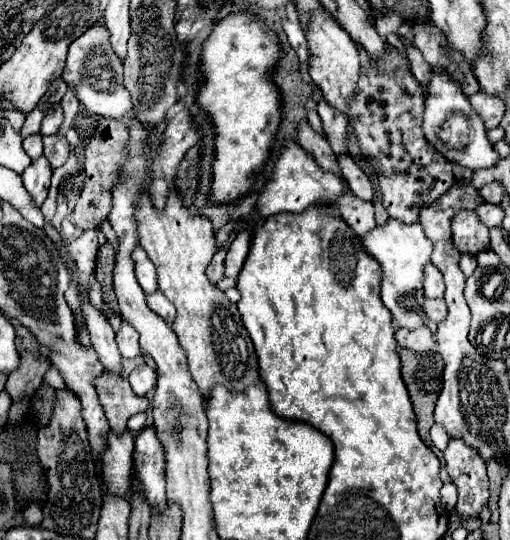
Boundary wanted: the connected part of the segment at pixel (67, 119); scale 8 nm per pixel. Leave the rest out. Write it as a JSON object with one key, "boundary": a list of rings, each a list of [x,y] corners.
{"boundary":[[[72,89],[66,91],[66,95],[64,95],[64,99],[62,99],[60,103],[62,103],[62,107],[64,107],[64,123],[62,123],[62,127],[60,127],[58,133],[64,135],[66,129],[70,129],[72,119],[76,117],[76,111],[78,111],[78,101],[76,101],[76,95],[72,93]]]}

